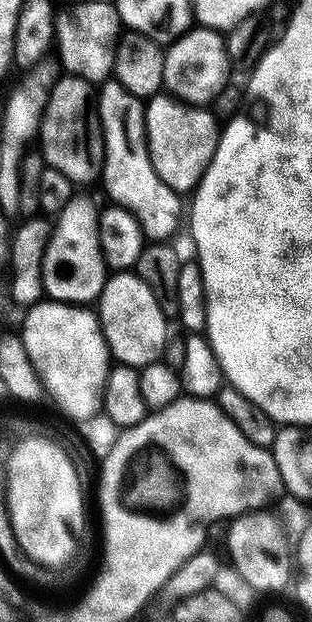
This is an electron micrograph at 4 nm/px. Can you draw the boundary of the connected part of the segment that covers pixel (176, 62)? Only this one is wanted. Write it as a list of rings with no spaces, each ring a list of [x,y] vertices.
[[[191,27],[165,49],[164,88],[187,105],[205,107],[220,97],[221,90],[226,88],[229,68],[231,62],[225,49],[225,37],[216,29]]]

